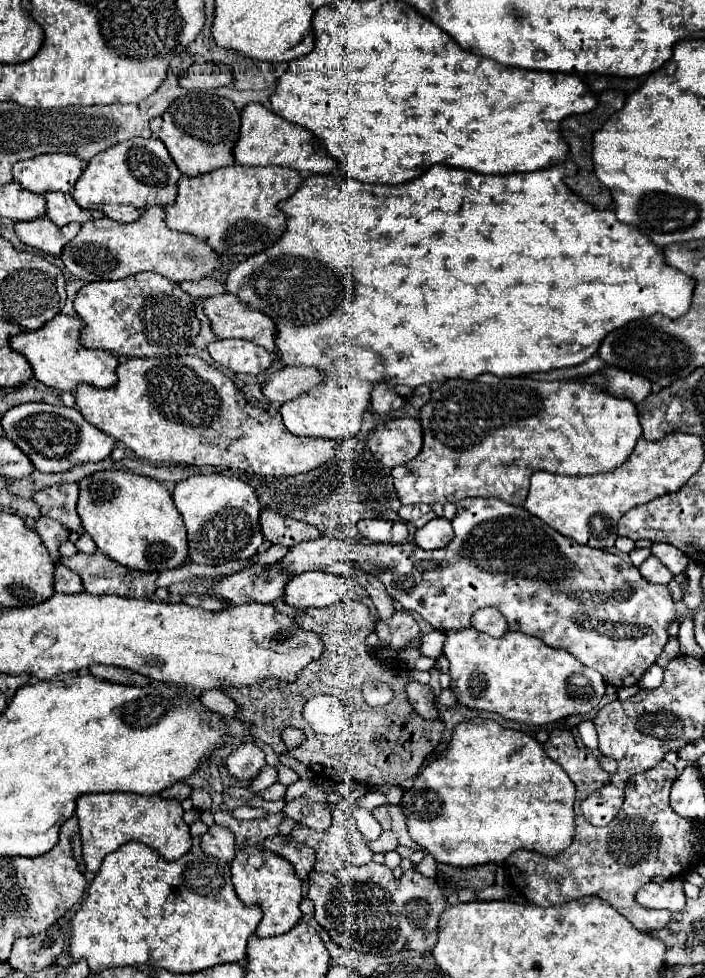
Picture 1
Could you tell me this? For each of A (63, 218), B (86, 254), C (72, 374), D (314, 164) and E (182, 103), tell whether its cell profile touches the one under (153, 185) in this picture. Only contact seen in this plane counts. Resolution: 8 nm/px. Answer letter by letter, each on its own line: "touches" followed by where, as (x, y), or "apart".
A: touches (78, 204)
B: touches (136, 219)
C: apart
D: apart
E: touches (168, 153)

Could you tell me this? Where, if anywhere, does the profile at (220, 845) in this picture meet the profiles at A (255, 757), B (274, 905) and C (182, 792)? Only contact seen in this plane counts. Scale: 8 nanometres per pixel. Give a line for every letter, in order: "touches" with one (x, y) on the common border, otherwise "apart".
A: apart
B: touches (233, 858)
C: apart

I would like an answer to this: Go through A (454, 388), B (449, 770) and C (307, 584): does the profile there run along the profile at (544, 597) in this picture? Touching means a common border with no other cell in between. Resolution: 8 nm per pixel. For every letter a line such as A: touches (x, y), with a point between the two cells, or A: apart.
A: touches (491, 497)
B: apart
C: touches (319, 571)

